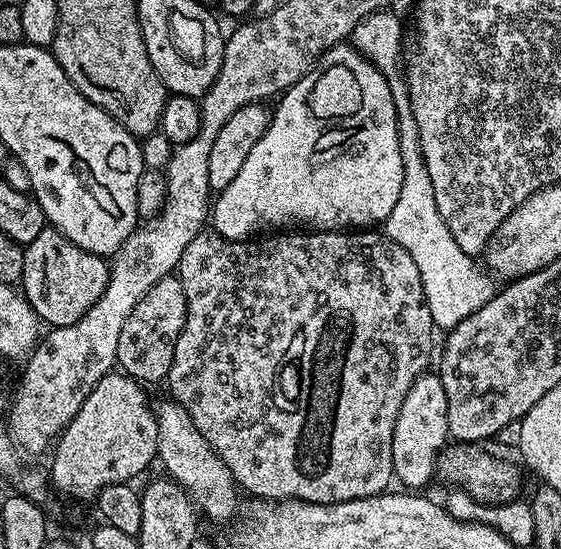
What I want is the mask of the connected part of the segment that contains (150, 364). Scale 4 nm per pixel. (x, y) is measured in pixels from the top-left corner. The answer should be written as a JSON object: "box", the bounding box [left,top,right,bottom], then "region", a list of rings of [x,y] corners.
{"box":[116,274,188,386],"region":[[[173,274],[154,282],[146,294],[130,310],[130,318],[126,318],[125,324],[122,325],[122,335],[118,338],[118,350],[116,351],[116,363],[119,371],[125,376],[132,376],[135,380],[151,386],[159,382],[167,381],[170,374],[170,366],[174,362],[174,346],[178,346],[178,334],[182,334],[182,326],[186,322],[188,313],[188,300],[186,299],[186,290],[182,290],[182,282],[179,275]]]}

